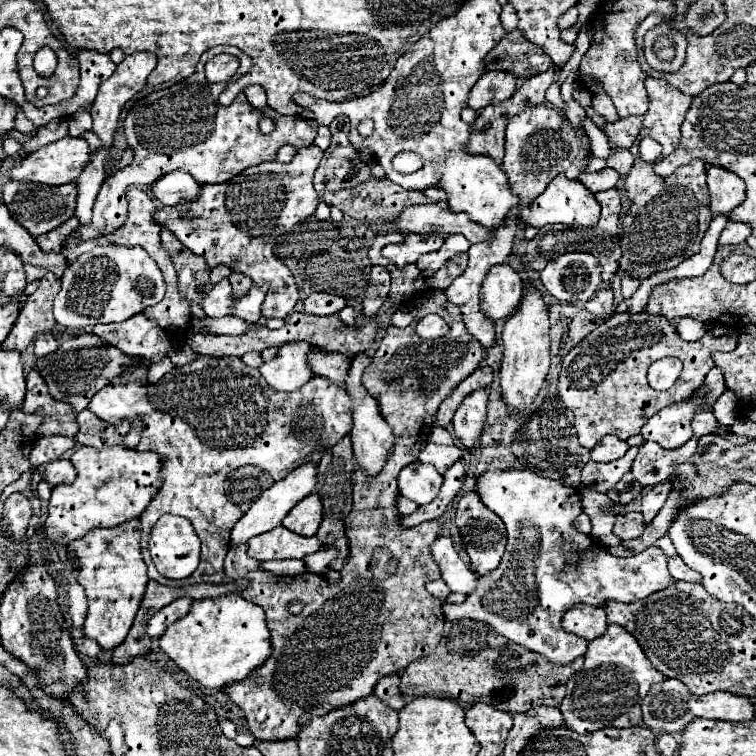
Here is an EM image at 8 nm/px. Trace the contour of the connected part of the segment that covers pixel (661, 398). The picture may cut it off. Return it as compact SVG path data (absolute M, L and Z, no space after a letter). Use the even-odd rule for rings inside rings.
M617 313L607 323L597 327L581 345L567 353L559 375L559 397L567 409L575 415L575 429L579 443L585 449L593 449L605 435L617 435L629 439L641 431L653 413L667 405L691 397L701 387L705 375L713 367L713 351L731 351L737 345L737 337L711 337L709 333L697 341L687 343L665 321L665 317L649 317L647 313ZM661 357L679 357L685 363L681 377L671 389L655 391L649 387L645 373L649 365Z

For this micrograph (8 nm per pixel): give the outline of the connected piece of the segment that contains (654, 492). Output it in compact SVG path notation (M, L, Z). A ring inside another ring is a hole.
M665 481L665 483L655 485L655 487L651 487L649 491L643 493L643 497L641 497L641 513L645 517L645 523L651 523L653 517L661 511L663 503L667 501L669 491L671 491L671 483Z

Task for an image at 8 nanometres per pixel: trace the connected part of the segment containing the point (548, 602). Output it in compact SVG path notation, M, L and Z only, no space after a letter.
M495 469L485 471L477 479L477 495L481 501L497 513L507 527L507 547L499 567L477 579L477 589L463 603L447 603L443 613L447 619L477 619L489 623L499 635L519 643L535 653L541 653L555 665L567 665L587 651L587 641L573 637L561 629L563 609L571 609L577 603L601 607L607 601L635 603L649 597L655 591L667 589L677 581L669 575L667 555L659 547L649 547L633 557L613 557L605 547L593 543L591 537L573 529L573 519L583 513L581 495L577 489L563 485L563 481L539 477L529 469Z

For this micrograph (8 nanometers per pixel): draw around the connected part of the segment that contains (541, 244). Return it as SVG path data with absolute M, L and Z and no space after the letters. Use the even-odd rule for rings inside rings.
M607 189L607 191L599 191L595 195L595 199L601 205L601 219L595 227L567 227L567 225L547 225L543 229L539 229L537 237L531 239L527 243L525 249L525 259L529 263L529 267L533 271L543 271L545 265L555 259L561 253L569 253L569 251L585 251L591 253L599 259L599 263L603 265L603 269L609 273L611 265L613 265L613 277L617 273L619 267L619 259L621 259L621 245L619 245L619 213L621 213L621 195L619 189Z

